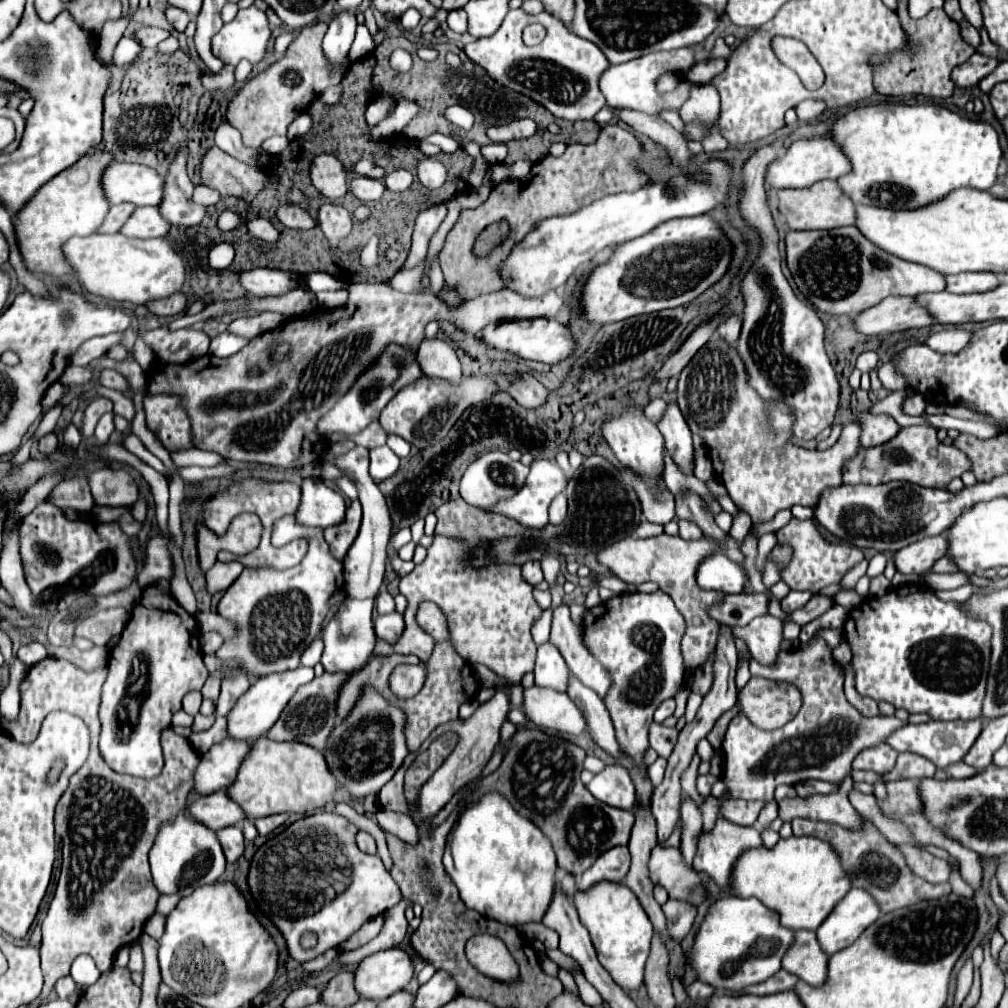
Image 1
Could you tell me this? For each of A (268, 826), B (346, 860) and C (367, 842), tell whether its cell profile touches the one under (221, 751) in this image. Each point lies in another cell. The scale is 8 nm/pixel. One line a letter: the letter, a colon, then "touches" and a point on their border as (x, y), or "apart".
A: apart
B: apart
C: apart

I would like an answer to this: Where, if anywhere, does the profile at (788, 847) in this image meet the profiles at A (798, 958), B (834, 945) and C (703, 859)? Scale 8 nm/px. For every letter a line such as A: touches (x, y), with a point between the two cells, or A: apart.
A: touches (804, 929)
B: touches (832, 909)
C: touches (736, 860)

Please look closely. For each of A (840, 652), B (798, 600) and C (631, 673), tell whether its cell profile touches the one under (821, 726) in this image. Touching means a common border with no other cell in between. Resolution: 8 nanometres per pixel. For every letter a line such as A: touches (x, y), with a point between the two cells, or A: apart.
A: touches (836, 660)
B: apart
C: apart

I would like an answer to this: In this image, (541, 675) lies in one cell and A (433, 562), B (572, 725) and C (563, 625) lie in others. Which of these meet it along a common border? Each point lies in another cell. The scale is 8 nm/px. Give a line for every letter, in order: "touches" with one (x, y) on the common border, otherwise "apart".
A: touches (535, 658)
B: touches (550, 687)
C: touches (561, 656)

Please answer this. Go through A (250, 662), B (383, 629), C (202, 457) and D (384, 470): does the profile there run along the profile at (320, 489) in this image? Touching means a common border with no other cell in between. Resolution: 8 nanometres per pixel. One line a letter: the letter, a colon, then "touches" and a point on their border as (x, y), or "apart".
A: touches (307, 525)
B: apart
C: apart
D: apart

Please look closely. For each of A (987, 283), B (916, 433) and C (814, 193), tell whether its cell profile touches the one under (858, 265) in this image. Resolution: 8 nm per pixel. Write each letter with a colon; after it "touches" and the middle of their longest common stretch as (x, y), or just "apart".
A: touches (945, 282)
B: apart
C: touches (821, 229)

